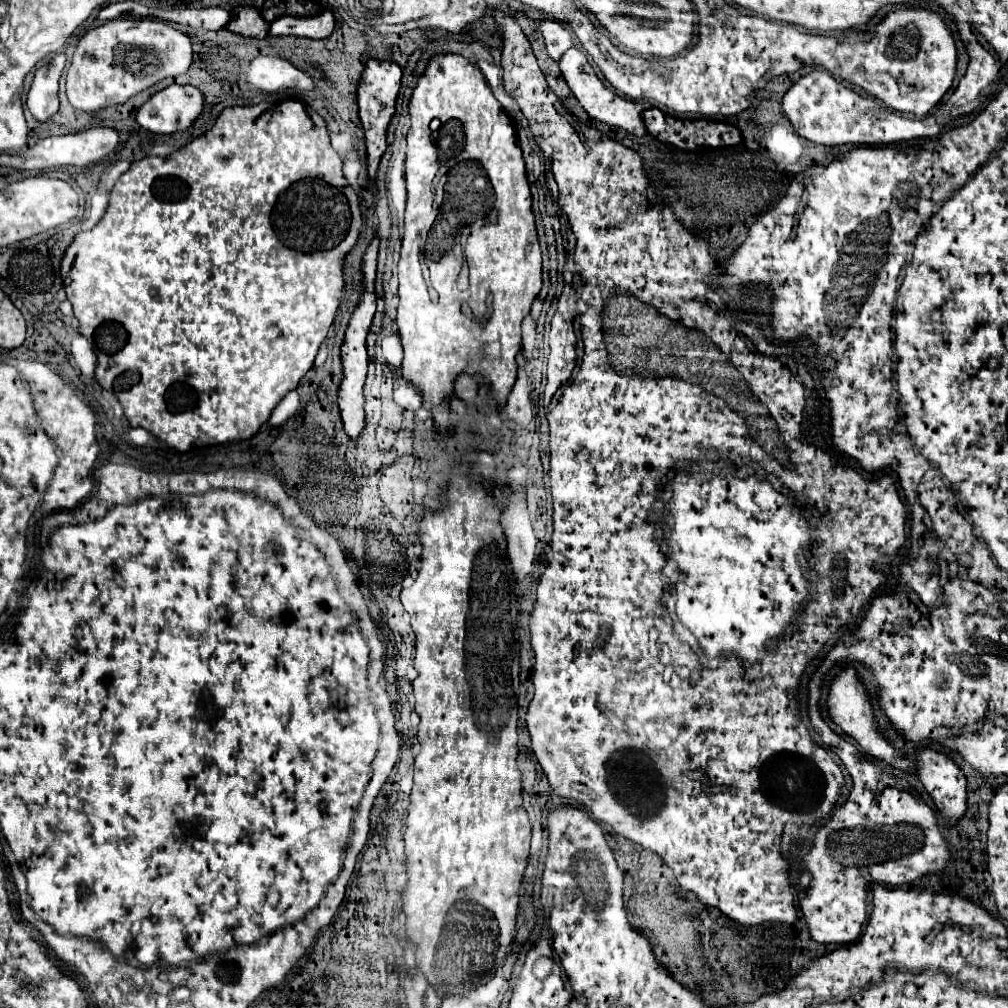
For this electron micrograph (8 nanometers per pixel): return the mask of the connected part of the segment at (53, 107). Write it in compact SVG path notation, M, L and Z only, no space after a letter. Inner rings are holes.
M57 54L49 64L41 66L31 82L27 94L27 108L39 120L45 122L59 110L59 78L65 66L65 54Z

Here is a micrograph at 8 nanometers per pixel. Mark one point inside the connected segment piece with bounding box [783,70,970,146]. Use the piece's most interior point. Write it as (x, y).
(821, 109)

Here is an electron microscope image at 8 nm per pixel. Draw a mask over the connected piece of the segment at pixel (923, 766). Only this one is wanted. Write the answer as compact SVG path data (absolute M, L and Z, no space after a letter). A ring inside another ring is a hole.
M923 750L917 758L917 772L921 774L921 780L933 802L941 810L945 824L953 826L967 808L967 782L959 766L945 754Z

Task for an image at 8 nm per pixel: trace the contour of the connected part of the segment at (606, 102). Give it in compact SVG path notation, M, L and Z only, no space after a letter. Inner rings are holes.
M569 48L561 62L559 62L559 68L561 68L561 74L567 82L567 86L571 88L573 96L577 98L577 102L587 110L587 114L593 118L593 120L599 120L599 122L605 122L609 126L615 126L615 128L623 128L625 132L633 134L633 136L645 136L647 130L645 130L645 124L643 124L643 110L651 108L649 102L637 102L637 100L627 100L627 98L621 98L617 96L611 88L607 88L595 74L593 66L589 64L587 56L579 50L579 48Z

